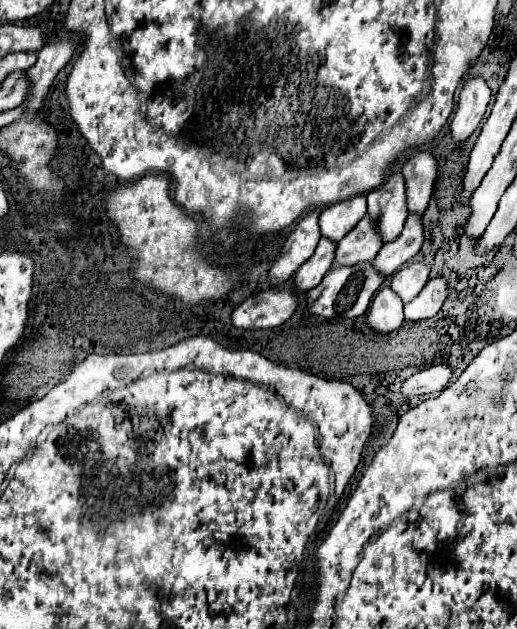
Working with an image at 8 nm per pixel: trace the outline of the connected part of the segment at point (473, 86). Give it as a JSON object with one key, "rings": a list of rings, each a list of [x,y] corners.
{"rings":[[[482,77],[466,79],[458,99],[458,109],[450,125],[452,139],[456,143],[464,143],[476,131],[480,119],[486,113],[488,103],[490,103],[490,89],[486,81]]]}

